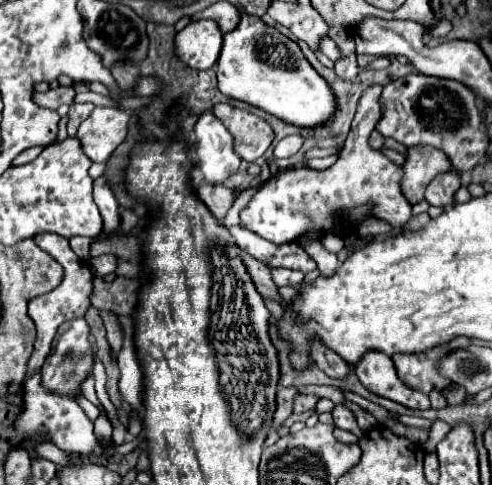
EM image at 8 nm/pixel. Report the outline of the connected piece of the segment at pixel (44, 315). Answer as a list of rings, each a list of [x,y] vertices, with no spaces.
[[[41,233],[41,235],[37,235],[37,245],[39,245],[45,253],[49,253],[49,255],[63,267],[65,273],[63,273],[63,281],[59,283],[59,287],[55,287],[53,291],[49,291],[49,293],[45,293],[45,295],[41,295],[41,297],[33,297],[33,299],[29,301],[29,317],[31,317],[33,323],[35,323],[37,339],[35,339],[33,355],[31,355],[29,361],[27,361],[27,373],[25,373],[23,383],[25,383],[27,379],[31,379],[31,377],[41,369],[45,357],[47,357],[49,351],[51,351],[51,341],[53,341],[53,337],[55,337],[55,333],[57,333],[57,327],[59,327],[63,321],[71,321],[71,319],[83,317],[85,311],[87,311],[89,305],[91,305],[89,297],[91,297],[91,293],[93,293],[93,273],[91,273],[89,265],[87,265],[85,261],[81,261],[81,259],[73,253],[73,249],[71,249],[71,245],[69,245],[67,239],[63,239],[61,235],[55,235],[55,233]]]

